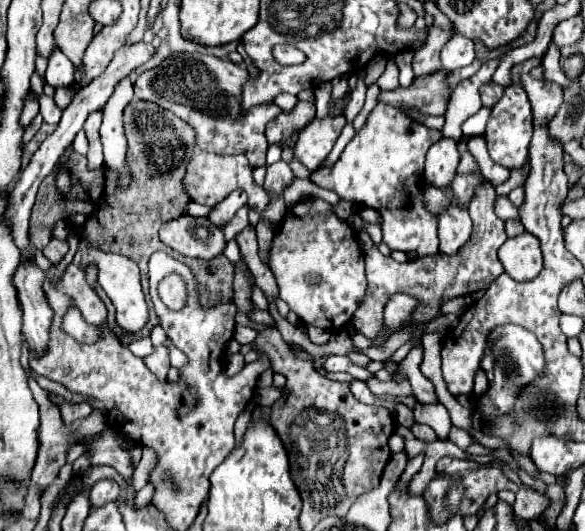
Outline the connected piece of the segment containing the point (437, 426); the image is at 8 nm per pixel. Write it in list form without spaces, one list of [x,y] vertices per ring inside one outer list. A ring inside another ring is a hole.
[[[441,403],[437,404],[417,404],[413,410],[415,423],[430,426],[439,440],[448,440],[449,430],[452,426],[448,410]]]

